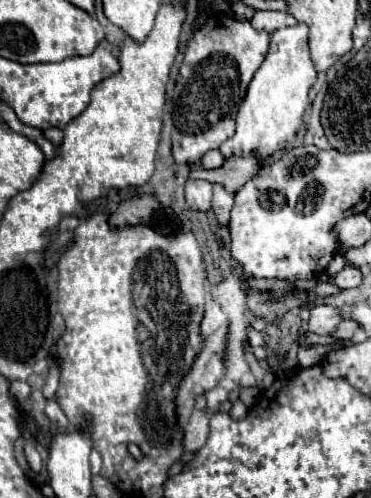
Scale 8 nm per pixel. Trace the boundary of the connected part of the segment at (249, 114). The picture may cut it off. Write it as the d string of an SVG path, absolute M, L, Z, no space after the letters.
M300 22L296 26L272 32L266 60L248 84L246 96L238 108L236 134L220 146L224 158L250 156L254 152L258 160L266 160L294 142L310 108L308 92L314 82L316 68L308 52L308 26Z

